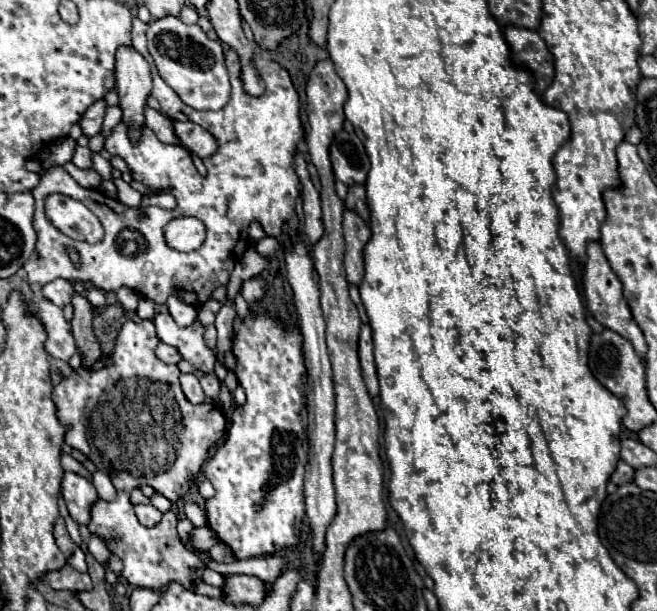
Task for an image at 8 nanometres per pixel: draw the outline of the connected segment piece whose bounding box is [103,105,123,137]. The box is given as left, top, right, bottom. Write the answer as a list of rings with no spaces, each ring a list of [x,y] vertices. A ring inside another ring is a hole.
[[[119,105],[107,109],[105,121],[103,121],[103,135],[105,135],[105,137],[111,133],[111,129],[115,129],[115,125],[121,121],[121,117],[123,117],[123,111],[121,111]]]

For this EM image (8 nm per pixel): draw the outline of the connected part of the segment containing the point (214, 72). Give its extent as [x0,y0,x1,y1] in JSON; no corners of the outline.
[147,15,231,111]

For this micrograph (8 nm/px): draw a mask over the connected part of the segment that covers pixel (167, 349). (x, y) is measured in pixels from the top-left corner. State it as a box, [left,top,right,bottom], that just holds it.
[157,343,183,363]

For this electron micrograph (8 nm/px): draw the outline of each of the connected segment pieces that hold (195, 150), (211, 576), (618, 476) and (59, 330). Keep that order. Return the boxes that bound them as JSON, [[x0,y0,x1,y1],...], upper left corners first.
[[175,121,219,159],[197,569,227,587],[611,461,635,485],[35,299,77,361]]

